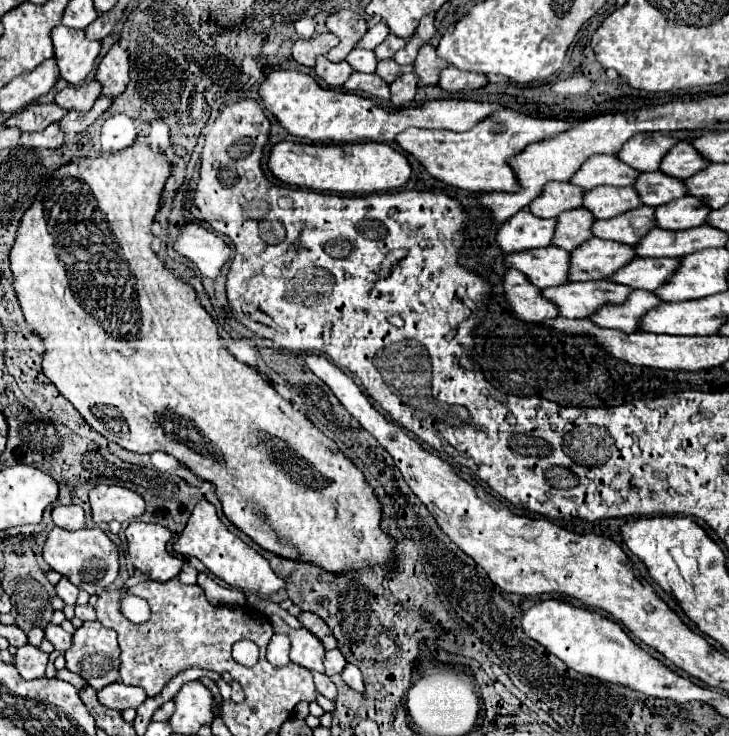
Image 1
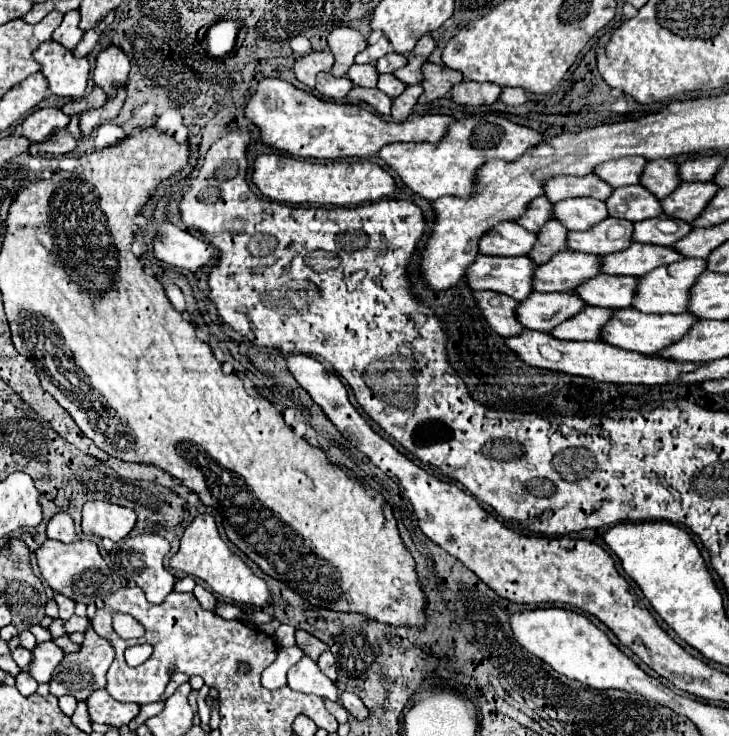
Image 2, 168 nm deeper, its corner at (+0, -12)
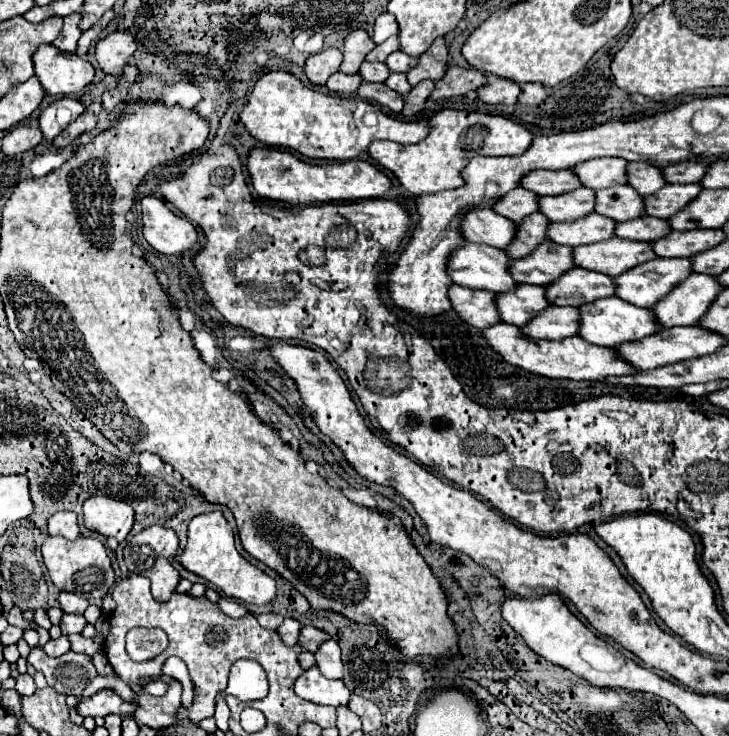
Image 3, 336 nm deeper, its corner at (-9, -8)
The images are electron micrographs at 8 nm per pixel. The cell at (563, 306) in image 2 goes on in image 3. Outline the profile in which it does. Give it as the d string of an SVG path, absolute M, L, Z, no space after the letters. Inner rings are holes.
M520 284L520 288L516 288L516 292L498 294L496 306L500 308L502 322L524 328L532 320L532 316L538 316L552 304L546 298L546 288Z

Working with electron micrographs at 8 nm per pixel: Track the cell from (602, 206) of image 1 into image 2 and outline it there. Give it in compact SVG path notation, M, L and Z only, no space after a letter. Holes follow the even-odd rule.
M591 198L561 200L551 206L551 216L559 220L567 230L587 230L599 220L607 218L605 202Z

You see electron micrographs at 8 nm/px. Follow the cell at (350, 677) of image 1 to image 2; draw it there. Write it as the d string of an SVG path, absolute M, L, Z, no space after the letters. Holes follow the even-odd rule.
M343 692L341 694L341 706L357 720L365 720L367 718L367 708L365 704L359 700L357 694L351 694L351 692Z

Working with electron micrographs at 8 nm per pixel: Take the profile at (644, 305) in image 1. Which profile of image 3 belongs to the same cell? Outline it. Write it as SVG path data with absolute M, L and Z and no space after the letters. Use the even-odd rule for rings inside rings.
M550 306L522 328L532 338L562 340L576 336L580 330L580 310L574 306Z

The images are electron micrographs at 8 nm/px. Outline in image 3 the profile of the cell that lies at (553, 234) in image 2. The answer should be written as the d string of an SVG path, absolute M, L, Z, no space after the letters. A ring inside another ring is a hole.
M536 212L532 214L528 220L524 220L522 224L518 224L520 232L518 238L512 242L512 248L506 248L506 252L512 258L526 258L530 256L542 242L548 240L548 228L550 228L550 220L542 214Z

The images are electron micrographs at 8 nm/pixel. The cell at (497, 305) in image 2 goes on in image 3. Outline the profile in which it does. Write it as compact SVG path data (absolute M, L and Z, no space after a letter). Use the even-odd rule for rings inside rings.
M452 284L448 294L452 296L452 308L468 324L484 330L484 328L490 328L492 324L502 322L500 312L496 308L496 292L488 292L488 290L476 292L476 290Z

